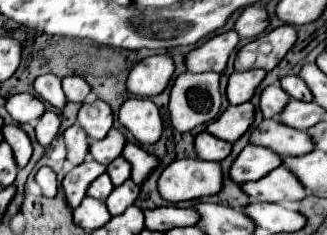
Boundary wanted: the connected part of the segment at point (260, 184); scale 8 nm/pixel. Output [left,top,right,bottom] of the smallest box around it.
[239,166,307,202]

